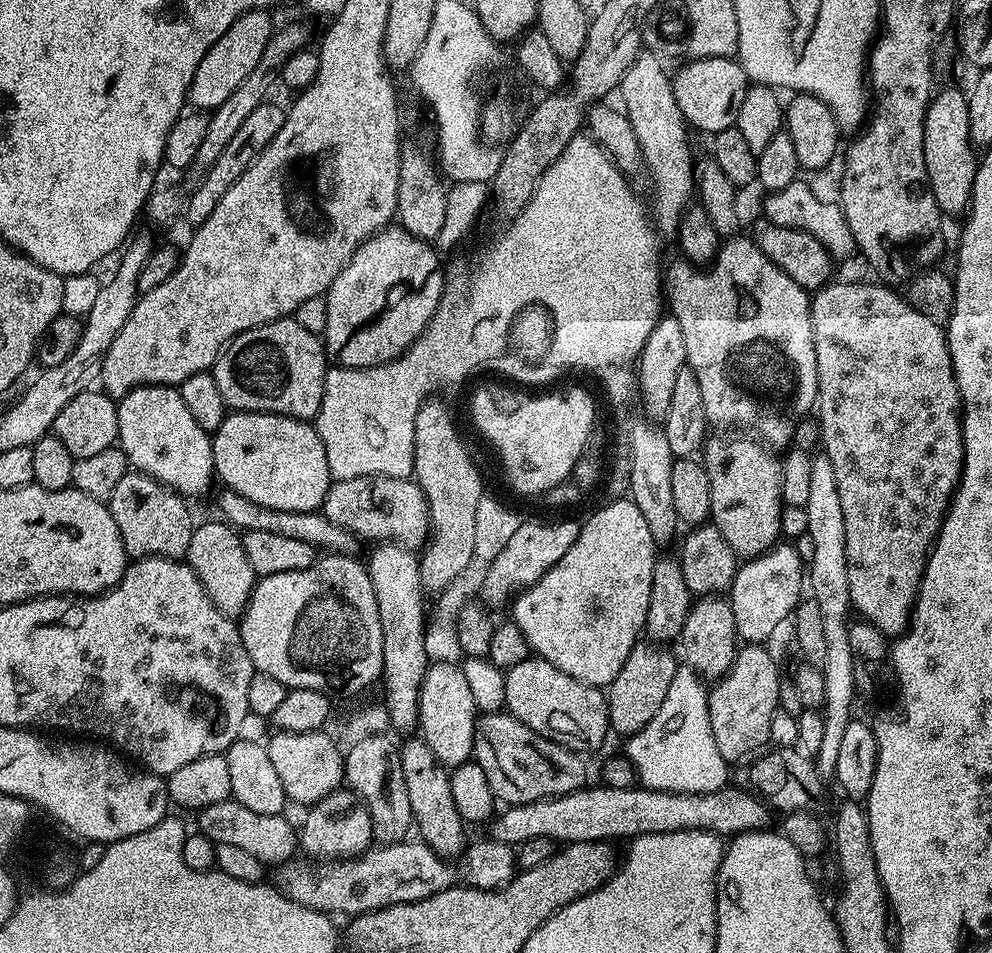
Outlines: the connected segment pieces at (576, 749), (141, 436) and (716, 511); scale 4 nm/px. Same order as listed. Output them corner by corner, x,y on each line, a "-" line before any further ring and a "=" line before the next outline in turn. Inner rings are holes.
529,658
507,669
506,708
530,730
542,734
550,742
558,742
571,752
585,754
600,748
610,736
608,727
608,698
597,685
570,678
550,662
=
147,384
144,388
135,388
130,394
119,397
118,410
118,446
126,454
129,465
135,471
144,472
164,487
180,493
185,498
200,496
216,476
214,454
212,453
212,436
190,415
186,402
182,402
179,391
167,384
=
709,439
702,449
702,463
704,467
708,469
708,477
710,478
710,506
712,507
712,514
710,517
711,523
716,525
716,529
722,534
722,538
726,538
730,550
734,550
737,557
740,558
760,556
764,552
771,551
771,549
777,545
782,536
780,530
780,510
782,507
782,460
775,451
769,450
759,439
751,439
752,440

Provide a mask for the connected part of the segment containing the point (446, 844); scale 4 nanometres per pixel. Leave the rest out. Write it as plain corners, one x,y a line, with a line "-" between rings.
422,738
408,740
399,745
402,762
402,778
406,778
406,795
410,797
410,810
415,831
420,831
419,839
428,848
445,858
453,858
465,851
465,820
458,814
458,806
454,806
454,794
450,791
450,772
440,759
430,750
430,746

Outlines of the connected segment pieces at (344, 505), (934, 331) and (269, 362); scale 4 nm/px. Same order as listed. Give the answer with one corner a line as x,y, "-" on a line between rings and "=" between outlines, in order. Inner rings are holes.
359,476
335,481
328,487
322,511
334,526
345,528
356,538
365,536
371,542
391,542
413,550
428,543
428,503
412,478
=
829,282
811,297
812,329
814,330
814,354
818,366
818,390
816,408
820,425
822,452
829,456
837,478
838,495
842,502
842,512
846,524
846,571
849,578
851,607
857,617
869,620
878,631
889,638
905,632
912,618
912,608
920,589
920,579
928,564
928,553
936,543
936,536
944,517
948,514
956,488
960,485
960,475
964,469
964,426
960,406
960,391
954,374
954,366
948,349
945,329
935,324
908,303
899,291
876,284
836,284
=
285,318
240,333
221,352
211,373
229,409
242,412
273,412
276,416
292,416
294,420
312,422
322,406
324,379
329,367
330,361
321,337
298,326
295,318

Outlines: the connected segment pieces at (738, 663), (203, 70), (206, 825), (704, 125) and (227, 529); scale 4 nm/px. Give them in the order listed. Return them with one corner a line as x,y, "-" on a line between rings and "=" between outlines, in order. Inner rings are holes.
745,643
737,651
730,670
711,685
708,694
714,743
718,745
718,754
732,766
755,757
769,743
770,718
780,707
782,679
775,658
766,648
763,643
=
263,8
243,12
230,26
230,30
226,30
226,34
222,34
222,38
218,38
218,42
214,42
210,50
206,50
188,87
187,103
193,109
215,110
246,81
250,72
258,65
258,60
262,58
262,50
266,50
266,46
272,41
272,15
271,11
=
229,798
199,809
198,816
198,830
211,838
213,844
238,846
241,850
247,850
253,858
261,860
265,866
284,864
297,855
298,832
294,824
287,820
287,815
254,814
254,810
246,810
246,806
=
695,58
687,61
671,77
672,101
684,115
685,124
700,132
715,134
735,125
738,110
742,106
742,98
746,98
750,87
750,79
744,73
745,65
739,59
=
216,520
209,524
197,523
193,527
186,562
192,567
194,574
198,574
210,602
214,602
214,606
218,606
222,614
239,618
244,614
244,608
258,577
250,566
250,558
246,558
241,533
231,524

